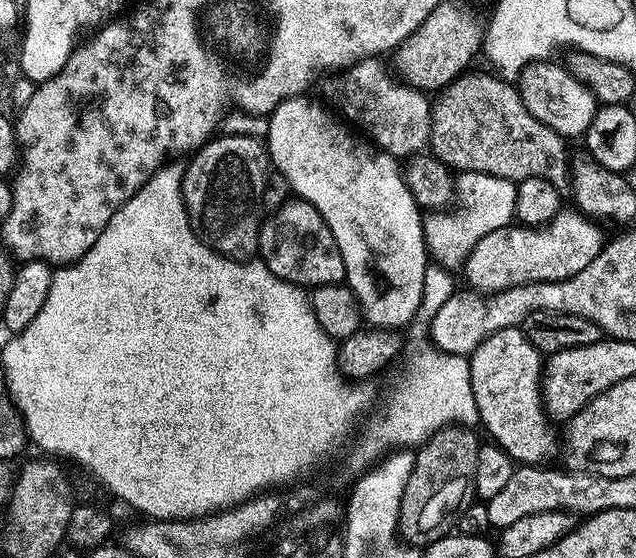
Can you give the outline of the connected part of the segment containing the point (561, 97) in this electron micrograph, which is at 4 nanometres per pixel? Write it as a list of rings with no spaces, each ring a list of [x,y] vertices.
[[[536,62],[522,73],[518,79],[519,97],[523,104],[545,126],[559,133],[564,138],[582,137],[587,131],[589,122],[595,117],[597,101],[577,78],[573,78],[566,67],[555,65],[555,62]]]

